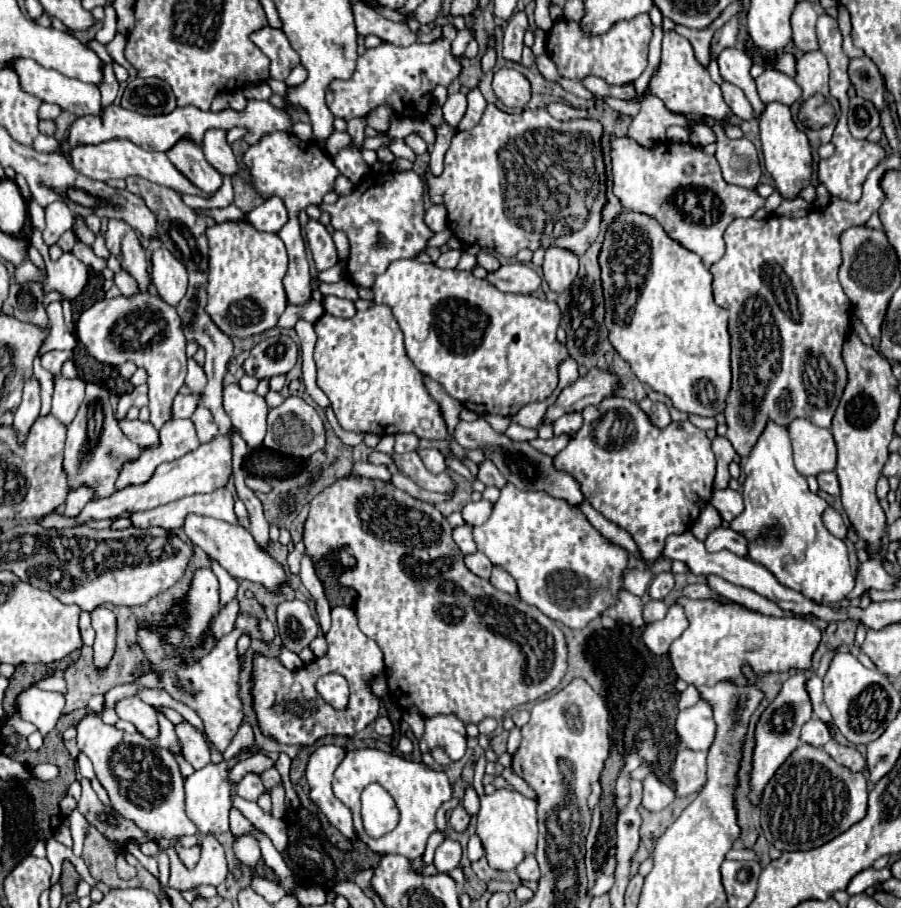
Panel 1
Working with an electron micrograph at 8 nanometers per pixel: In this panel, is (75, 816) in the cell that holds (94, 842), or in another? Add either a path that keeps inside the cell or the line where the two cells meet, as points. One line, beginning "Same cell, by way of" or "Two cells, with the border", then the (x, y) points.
Two cells, with the border (81, 858), (82, 851), (84, 848), (84, 839), (87, 835), (87, 828), (90, 825)

